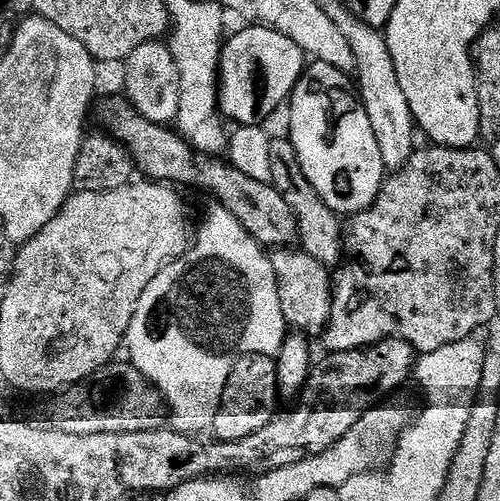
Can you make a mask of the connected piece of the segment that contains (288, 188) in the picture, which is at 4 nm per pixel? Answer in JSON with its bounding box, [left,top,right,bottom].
[270,138,346,265]

